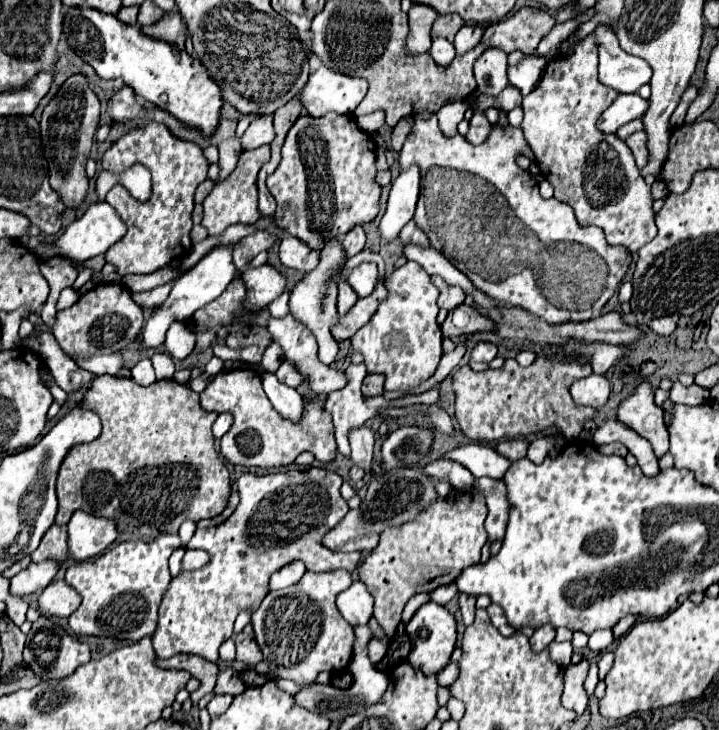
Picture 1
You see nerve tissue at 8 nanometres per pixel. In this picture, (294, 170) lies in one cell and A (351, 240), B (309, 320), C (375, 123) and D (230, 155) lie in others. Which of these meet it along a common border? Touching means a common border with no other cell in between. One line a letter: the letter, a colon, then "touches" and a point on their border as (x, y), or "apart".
A: touches (350, 229)
B: touches (327, 240)
C: touches (360, 127)
D: apart

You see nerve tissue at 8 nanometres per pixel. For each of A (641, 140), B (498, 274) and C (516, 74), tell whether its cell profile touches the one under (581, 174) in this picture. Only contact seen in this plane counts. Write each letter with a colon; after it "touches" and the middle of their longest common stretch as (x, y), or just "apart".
A: touches (633, 154)
B: touches (593, 225)
C: touches (538, 81)

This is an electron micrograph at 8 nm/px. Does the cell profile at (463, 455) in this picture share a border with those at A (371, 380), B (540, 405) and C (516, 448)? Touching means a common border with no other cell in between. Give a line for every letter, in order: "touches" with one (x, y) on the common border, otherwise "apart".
A: apart
B: touches (481, 442)
C: touches (501, 454)

